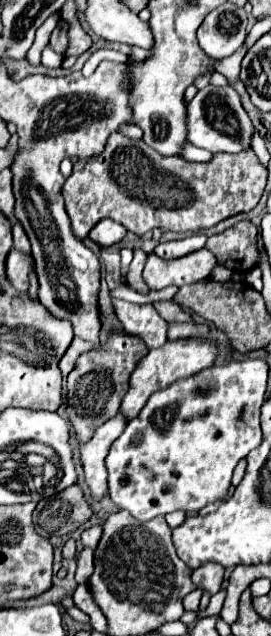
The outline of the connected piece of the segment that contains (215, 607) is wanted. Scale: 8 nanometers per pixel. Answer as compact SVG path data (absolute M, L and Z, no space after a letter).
M225 590L217 592L215 596L211 596L211 602L209 602L209 608L207 608L205 612L199 612L199 616L209 616L209 614L219 614L219 612L221 612L221 608L223 608L223 602L225 602L225 596L227 596L227 592L225 592Z

